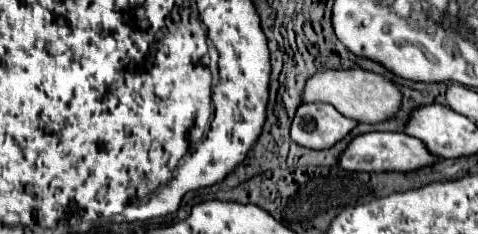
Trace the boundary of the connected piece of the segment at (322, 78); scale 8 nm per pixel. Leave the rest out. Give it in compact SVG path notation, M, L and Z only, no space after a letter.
M362 68L318 72L316 76L308 80L302 98L304 102L328 102L336 106L344 116L358 120L358 122L368 122L368 124L390 120L402 108L402 92L384 76L362 70Z

